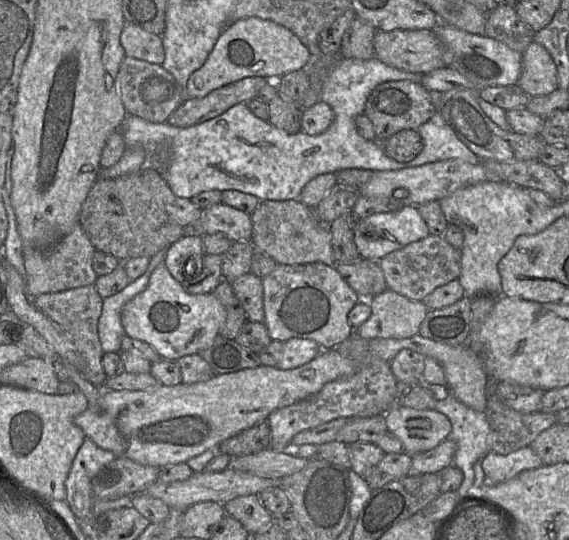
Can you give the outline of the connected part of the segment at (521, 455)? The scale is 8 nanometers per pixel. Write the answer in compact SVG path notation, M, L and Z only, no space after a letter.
M530 446L507 455L489 451L481 459L486 484L493 485L506 482L522 471L539 468L542 465L542 460Z

